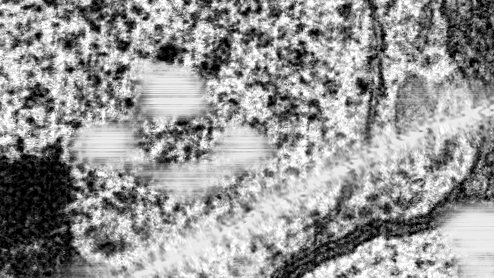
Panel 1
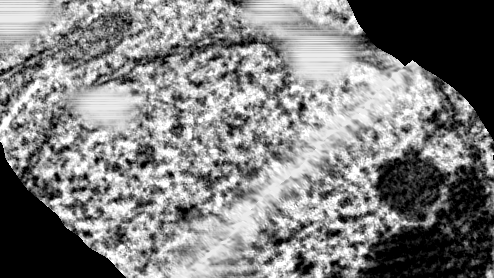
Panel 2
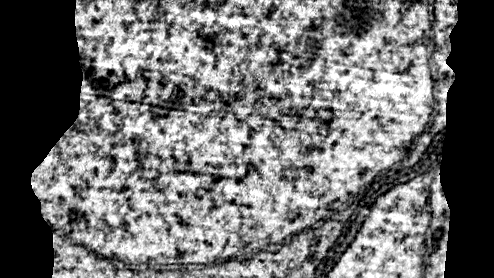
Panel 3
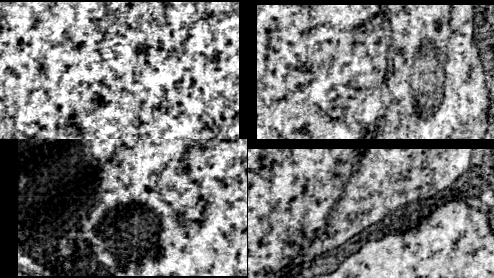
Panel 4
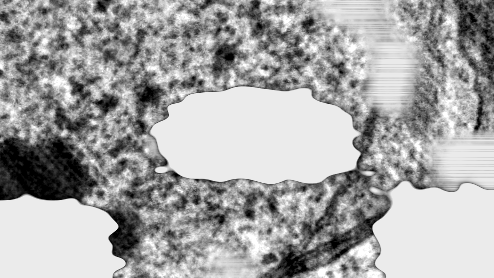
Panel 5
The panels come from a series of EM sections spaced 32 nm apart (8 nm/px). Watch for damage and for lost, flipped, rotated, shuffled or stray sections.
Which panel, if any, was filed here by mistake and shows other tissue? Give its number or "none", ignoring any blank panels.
none

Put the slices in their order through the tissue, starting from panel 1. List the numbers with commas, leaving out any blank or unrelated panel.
1, 3, 5, 2, 4

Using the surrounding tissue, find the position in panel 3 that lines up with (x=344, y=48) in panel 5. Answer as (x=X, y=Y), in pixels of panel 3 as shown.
(x=146, y=227)

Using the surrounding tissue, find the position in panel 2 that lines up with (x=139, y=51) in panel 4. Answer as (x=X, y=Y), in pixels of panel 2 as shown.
(x=236, y=262)

